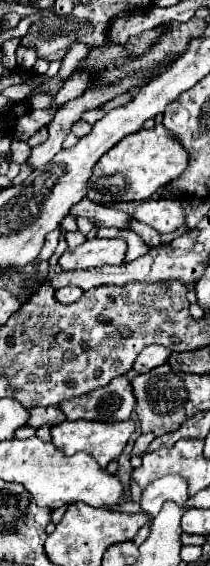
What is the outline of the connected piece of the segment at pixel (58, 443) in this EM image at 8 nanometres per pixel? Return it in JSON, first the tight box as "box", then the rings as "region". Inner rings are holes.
{"box":[51,421,135,467],"region":[[[63,421],[51,429],[51,443],[65,455],[75,455],[77,451],[89,453],[101,467],[115,461],[131,433],[135,423],[95,423],[95,421]]]}

